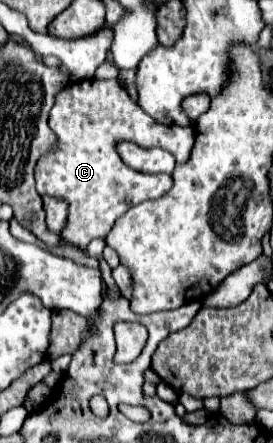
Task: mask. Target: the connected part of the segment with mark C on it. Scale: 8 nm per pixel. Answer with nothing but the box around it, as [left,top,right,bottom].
[34,78,194,244]

